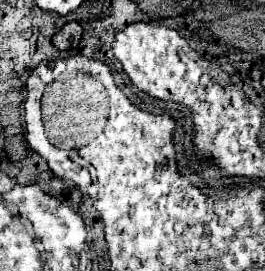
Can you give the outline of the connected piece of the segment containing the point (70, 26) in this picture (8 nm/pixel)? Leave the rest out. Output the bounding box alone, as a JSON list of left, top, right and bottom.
[54,22,82,50]

